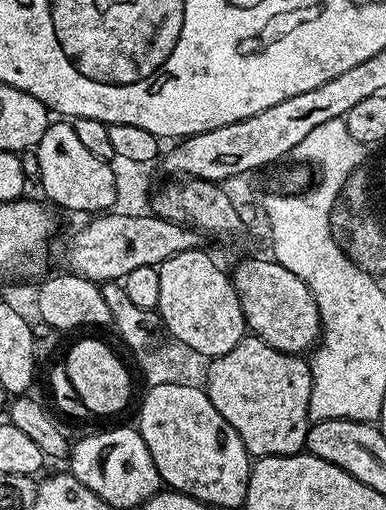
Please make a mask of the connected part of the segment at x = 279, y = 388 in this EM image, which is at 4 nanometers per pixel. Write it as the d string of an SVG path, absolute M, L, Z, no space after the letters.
M248 334L234 350L211 357L209 364L206 391L210 402L238 430L249 457L294 456L305 451L312 366L303 355L274 350Z

